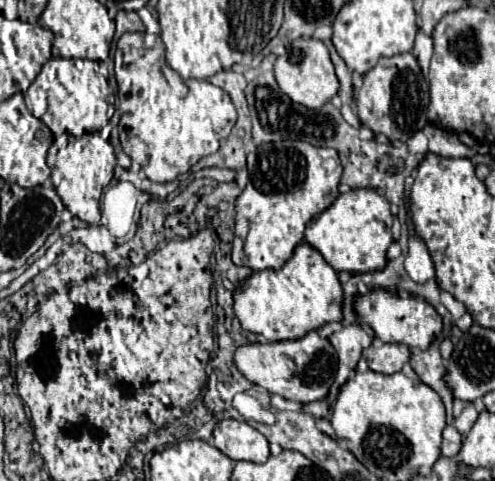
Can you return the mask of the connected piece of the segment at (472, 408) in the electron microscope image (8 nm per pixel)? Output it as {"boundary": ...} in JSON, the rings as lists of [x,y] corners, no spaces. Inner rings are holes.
{"boundary":[[[469,402],[469,404],[465,406],[465,410],[459,414],[459,418],[455,420],[457,430],[461,430],[461,434],[467,436],[467,432],[469,432],[471,426],[475,424],[477,416],[479,416],[479,412],[477,412],[477,404],[475,404],[475,402]]]}

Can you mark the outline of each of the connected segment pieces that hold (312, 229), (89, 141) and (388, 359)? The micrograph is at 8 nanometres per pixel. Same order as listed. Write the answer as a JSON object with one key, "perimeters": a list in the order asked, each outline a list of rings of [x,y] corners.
{"perimeters":[[[[351,190],[349,194],[341,194],[329,210],[313,218],[305,230],[305,242],[309,242],[315,250],[323,254],[327,264],[337,272],[351,272],[351,274],[367,274],[377,272],[387,266],[387,248],[393,244],[391,234],[393,216],[389,212],[389,202],[379,196],[375,190]]],[[[97,132],[83,134],[81,138],[63,134],[55,138],[53,146],[57,148],[57,156],[51,166],[51,180],[53,180],[57,194],[61,196],[63,204],[73,216],[81,218],[87,224],[97,224],[101,218],[99,200],[101,200],[103,188],[111,182],[113,170],[117,166],[113,146],[107,140],[103,140]]],[[[383,344],[379,348],[369,346],[363,352],[369,368],[381,374],[395,374],[411,360],[411,350],[405,344]]]]}

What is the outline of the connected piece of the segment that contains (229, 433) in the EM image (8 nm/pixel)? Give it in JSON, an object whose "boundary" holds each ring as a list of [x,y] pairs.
{"boundary":[[[233,418],[223,420],[215,426],[213,438],[215,446],[235,462],[247,460],[263,464],[271,456],[265,436],[247,422],[237,422]]]}

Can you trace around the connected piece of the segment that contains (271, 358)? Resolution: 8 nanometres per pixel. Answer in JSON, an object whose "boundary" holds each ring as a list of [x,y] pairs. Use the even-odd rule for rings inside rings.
{"boundary":[[[313,332],[297,342],[245,344],[235,352],[235,366],[249,382],[263,386],[271,394],[279,394],[285,400],[309,404],[329,396],[329,388],[335,380],[337,370],[337,352],[329,340]]]}

